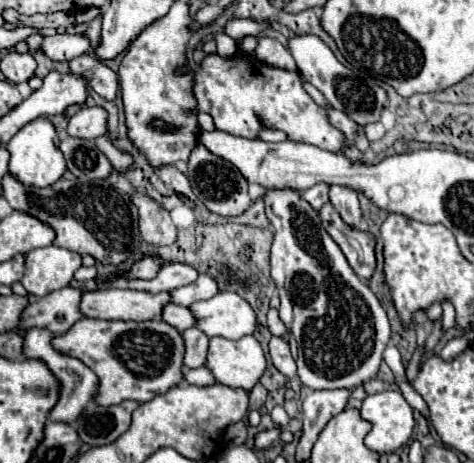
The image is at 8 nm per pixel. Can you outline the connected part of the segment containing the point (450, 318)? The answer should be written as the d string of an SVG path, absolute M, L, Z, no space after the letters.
M444 301L444 313L442 313L442 331L448 331L454 325L454 307L450 301Z

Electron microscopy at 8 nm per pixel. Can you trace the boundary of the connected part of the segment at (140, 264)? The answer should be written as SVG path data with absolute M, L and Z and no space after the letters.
M144 257L132 265L126 277L140 277L140 279L152 279L156 277L162 261L158 257Z

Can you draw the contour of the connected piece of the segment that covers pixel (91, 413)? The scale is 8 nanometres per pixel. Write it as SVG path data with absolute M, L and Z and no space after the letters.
M122 401L110 407L88 403L82 415L72 425L82 443L90 447L108 445L130 427L130 415L136 407L136 401Z

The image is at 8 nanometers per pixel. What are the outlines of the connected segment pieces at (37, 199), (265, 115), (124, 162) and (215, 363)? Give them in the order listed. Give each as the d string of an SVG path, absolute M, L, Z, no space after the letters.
M10 173L2 179L4 197L12 209L30 213L40 221L48 223L56 231L54 243L58 247L76 251L80 255L92 255L104 265L120 265L140 247L140 229L138 229L138 209L130 201L130 195L114 189L108 183L94 181L68 181L58 179L50 187L24 187Z
M208 55L194 71L194 95L198 109L212 115L216 129L226 133L256 139L262 125L268 129L282 129L292 141L310 143L326 151L340 151L344 145L344 133L328 123L326 111L318 107L304 91L300 73L290 73L270 65L260 65L252 57L220 57Z
M98 137L98 139L96 139L96 147L106 155L106 159L112 163L112 167L114 167L116 171L124 171L126 167L132 165L132 157L130 157L128 153L118 151L118 149L108 141L108 137Z
M248 335L236 341L212 337L206 357L206 367L214 379L228 387L252 389L266 369L266 359L260 343Z

